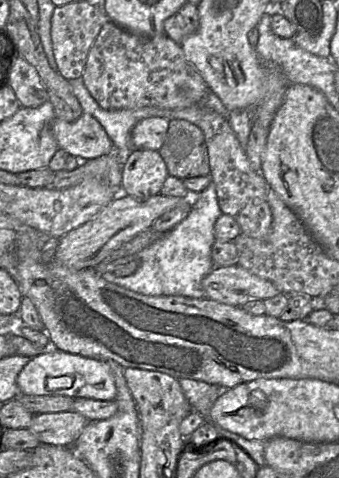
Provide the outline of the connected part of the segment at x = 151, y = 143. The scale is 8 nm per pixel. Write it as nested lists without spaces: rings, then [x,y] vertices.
[[[148,117],[140,120],[131,131],[134,148],[159,150],[169,127],[169,120],[163,117]]]

